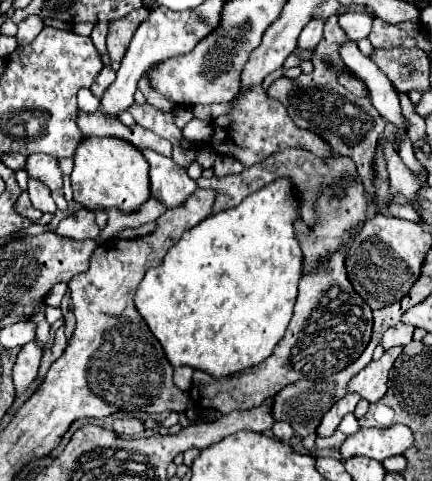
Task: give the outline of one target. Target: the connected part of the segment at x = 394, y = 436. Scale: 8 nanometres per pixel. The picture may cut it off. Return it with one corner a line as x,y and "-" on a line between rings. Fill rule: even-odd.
393,425
387,429
359,429
355,435
349,435
339,447
341,461
365,455
375,461
383,461
393,455
401,455
413,445
413,433
405,425

